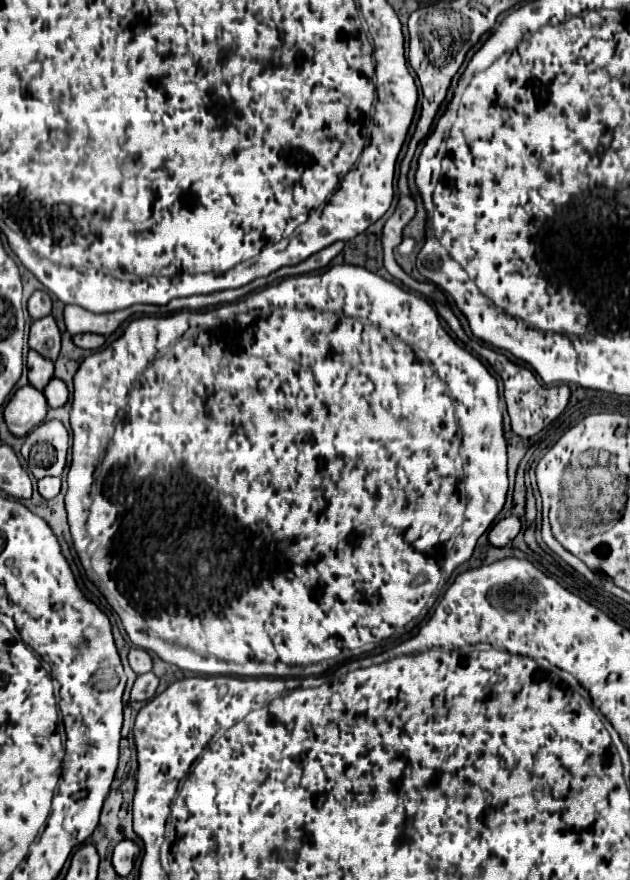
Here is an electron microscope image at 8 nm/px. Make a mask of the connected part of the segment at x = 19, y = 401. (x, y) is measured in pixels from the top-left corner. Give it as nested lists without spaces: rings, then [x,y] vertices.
[[[32,385],[20,387],[4,409],[4,421],[14,437],[24,437],[28,431],[38,427],[46,417],[48,405],[42,391]]]

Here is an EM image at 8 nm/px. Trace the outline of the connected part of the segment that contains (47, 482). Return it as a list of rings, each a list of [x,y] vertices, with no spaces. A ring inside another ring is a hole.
[[[44,477],[38,481],[38,491],[44,499],[52,499],[60,493],[60,479],[58,477]]]

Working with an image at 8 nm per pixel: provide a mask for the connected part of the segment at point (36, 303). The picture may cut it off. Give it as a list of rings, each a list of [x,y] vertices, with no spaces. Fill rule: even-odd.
[[[34,291],[32,297],[28,299],[28,313],[30,317],[36,321],[40,317],[46,317],[52,309],[52,303],[50,303],[50,297],[46,291]]]

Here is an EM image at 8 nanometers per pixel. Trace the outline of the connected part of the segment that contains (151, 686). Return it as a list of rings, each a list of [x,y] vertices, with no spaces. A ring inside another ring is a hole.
[[[154,673],[138,675],[134,687],[132,687],[132,701],[148,701],[154,697],[158,687],[158,677]]]

